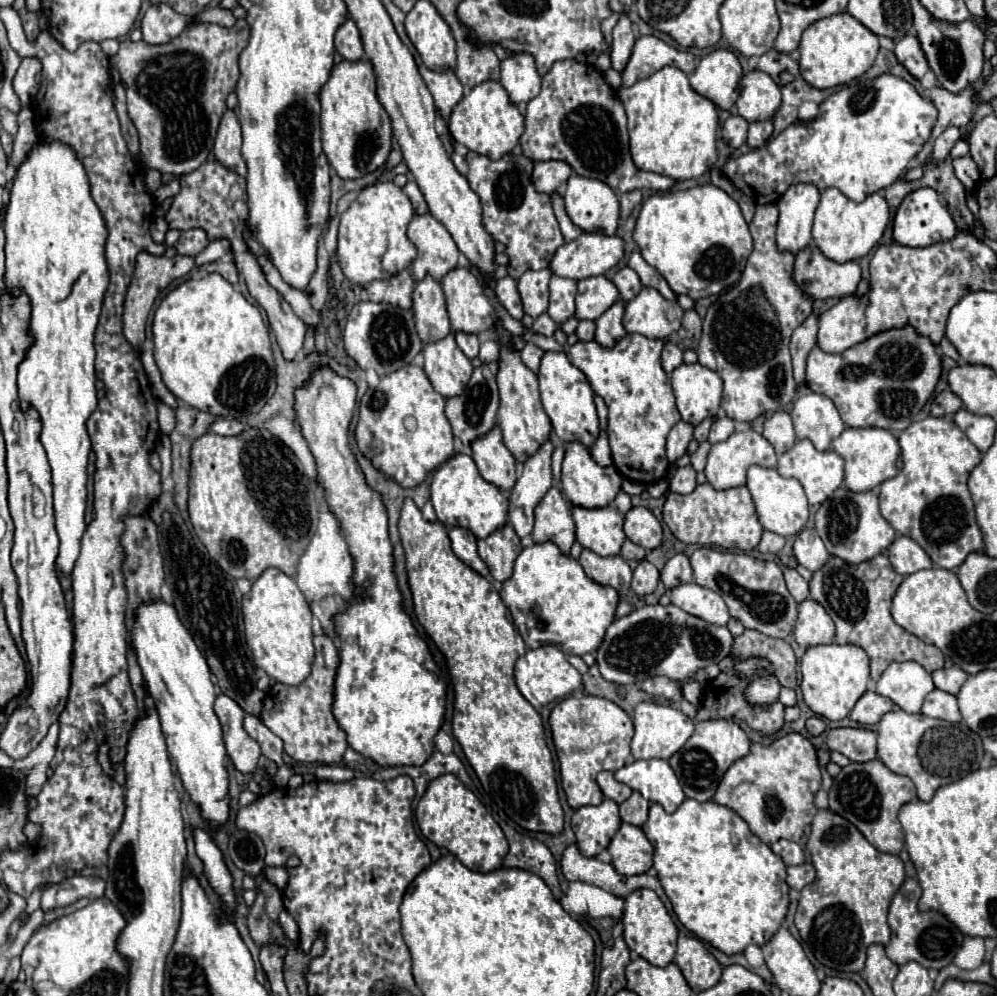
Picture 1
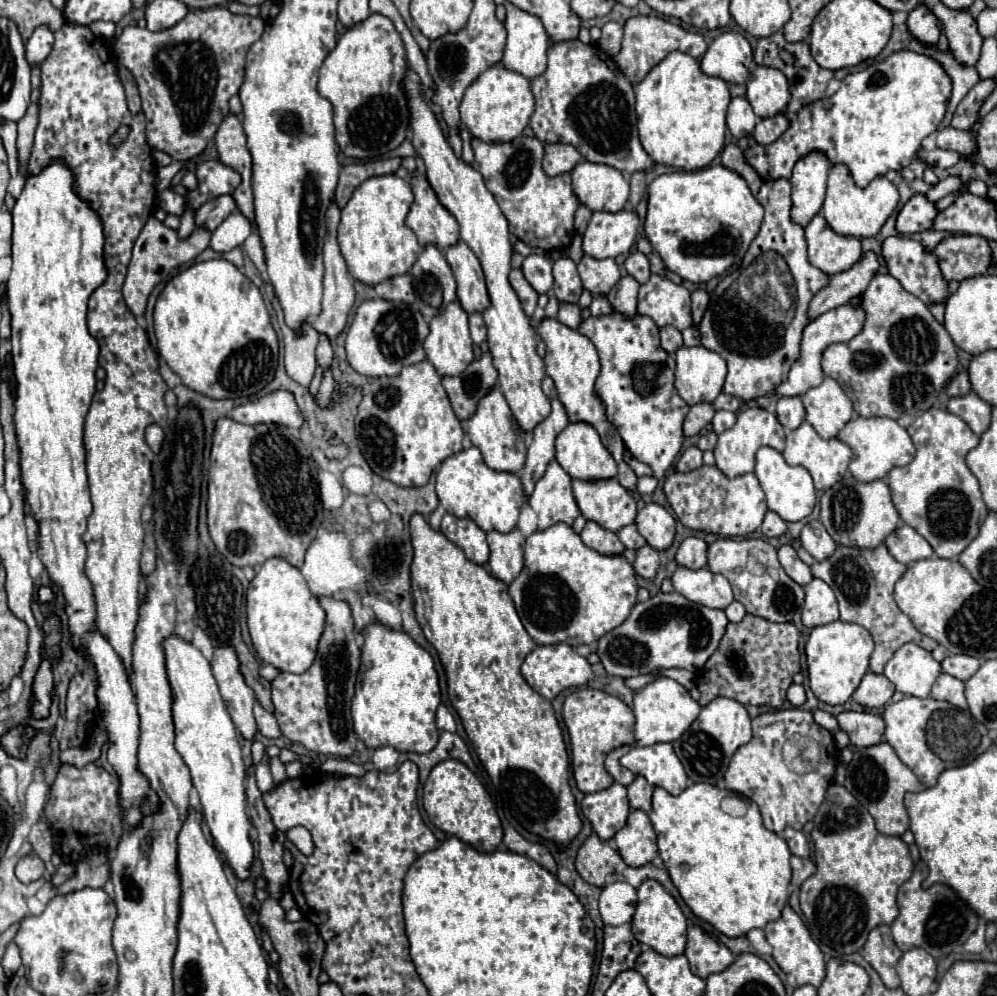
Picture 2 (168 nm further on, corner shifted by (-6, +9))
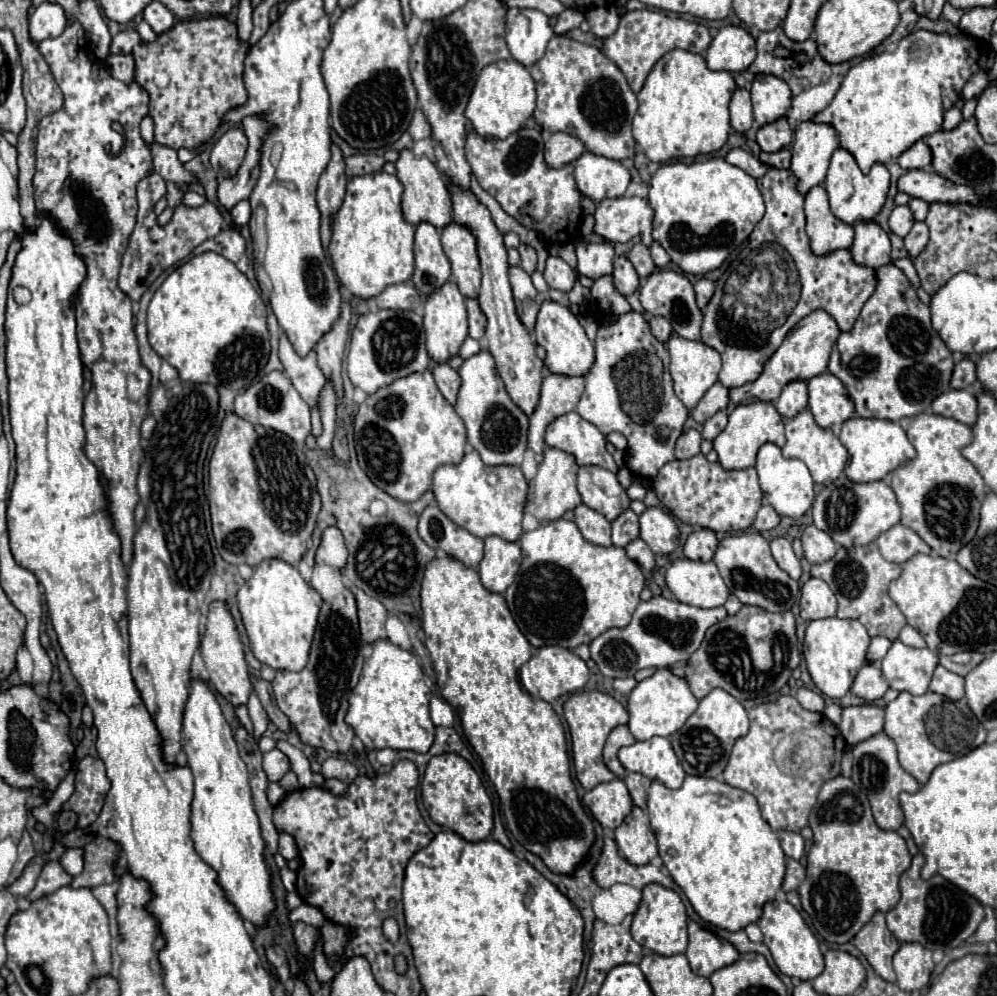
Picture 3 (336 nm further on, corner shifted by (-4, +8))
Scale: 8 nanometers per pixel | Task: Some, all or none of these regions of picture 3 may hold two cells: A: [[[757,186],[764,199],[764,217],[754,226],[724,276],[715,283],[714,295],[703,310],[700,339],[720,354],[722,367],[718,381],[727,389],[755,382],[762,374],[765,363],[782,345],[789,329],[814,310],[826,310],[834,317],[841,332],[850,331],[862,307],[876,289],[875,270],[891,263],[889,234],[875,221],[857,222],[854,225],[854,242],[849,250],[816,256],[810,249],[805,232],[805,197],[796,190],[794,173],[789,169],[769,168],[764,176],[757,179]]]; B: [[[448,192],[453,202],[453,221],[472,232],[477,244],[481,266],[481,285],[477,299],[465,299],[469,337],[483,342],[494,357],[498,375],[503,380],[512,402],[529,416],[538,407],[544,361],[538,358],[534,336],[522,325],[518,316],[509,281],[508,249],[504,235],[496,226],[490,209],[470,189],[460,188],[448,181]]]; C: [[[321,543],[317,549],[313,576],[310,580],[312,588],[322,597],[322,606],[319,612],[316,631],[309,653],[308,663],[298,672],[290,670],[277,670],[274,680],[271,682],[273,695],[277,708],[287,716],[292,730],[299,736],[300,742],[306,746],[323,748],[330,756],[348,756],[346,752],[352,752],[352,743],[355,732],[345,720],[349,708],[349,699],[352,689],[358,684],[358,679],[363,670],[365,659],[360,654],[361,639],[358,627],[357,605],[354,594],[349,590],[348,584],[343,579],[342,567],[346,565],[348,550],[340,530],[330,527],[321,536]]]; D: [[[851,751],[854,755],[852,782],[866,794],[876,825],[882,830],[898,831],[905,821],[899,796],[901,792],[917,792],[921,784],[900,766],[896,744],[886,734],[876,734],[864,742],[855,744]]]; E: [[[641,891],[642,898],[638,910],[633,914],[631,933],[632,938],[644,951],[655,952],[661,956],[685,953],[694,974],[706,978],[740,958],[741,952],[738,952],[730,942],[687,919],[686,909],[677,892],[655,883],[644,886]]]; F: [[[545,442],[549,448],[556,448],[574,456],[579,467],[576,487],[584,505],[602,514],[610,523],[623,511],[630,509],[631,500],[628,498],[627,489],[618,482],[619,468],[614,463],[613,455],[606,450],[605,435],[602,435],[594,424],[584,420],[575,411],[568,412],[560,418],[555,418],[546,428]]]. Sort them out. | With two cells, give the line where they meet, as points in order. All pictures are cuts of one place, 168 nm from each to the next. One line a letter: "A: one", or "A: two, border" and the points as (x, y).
A: two, border (849, 250), (849, 254), (855, 261), (860, 265), (869, 266), (874, 271)
B: two, border (477, 299), (481, 312), (486, 319), (483, 342)
C: one
D: one
E: two, border (688, 920), (686, 922), (688, 940), (685, 952)
F: two, border (579, 467), (581, 465), (600, 465), (616, 473)

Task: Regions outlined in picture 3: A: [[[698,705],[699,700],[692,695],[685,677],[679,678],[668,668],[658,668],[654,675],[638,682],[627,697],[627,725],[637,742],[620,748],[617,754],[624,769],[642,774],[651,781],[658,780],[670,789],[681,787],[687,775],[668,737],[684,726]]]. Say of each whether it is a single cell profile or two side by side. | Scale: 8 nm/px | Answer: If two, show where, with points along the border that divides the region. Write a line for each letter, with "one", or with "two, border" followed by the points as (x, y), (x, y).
A: two, border (667, 737), (653, 735), (648, 739), (637, 741)

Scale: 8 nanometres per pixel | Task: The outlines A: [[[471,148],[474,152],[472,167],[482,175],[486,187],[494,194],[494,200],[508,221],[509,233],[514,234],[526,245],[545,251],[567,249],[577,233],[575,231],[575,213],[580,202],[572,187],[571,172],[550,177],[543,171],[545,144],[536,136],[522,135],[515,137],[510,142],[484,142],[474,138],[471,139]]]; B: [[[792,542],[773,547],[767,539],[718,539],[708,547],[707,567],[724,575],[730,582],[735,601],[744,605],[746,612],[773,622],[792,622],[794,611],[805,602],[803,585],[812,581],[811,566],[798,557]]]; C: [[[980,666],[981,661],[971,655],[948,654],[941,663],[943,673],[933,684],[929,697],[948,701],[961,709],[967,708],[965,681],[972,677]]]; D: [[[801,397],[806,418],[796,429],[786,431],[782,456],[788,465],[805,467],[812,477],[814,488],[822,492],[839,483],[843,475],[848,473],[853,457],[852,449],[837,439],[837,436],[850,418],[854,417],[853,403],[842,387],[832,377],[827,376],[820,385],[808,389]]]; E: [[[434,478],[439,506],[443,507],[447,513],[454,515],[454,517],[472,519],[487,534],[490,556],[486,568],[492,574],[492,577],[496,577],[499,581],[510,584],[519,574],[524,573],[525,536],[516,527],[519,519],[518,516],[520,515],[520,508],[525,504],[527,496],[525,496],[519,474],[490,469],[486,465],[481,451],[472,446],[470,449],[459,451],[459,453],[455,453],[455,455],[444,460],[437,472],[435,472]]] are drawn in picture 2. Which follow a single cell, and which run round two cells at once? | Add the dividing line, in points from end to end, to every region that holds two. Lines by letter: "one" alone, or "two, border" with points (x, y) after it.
A: one
B: two, border (777, 547), (776, 554), (779, 565), (802, 586)
C: two, border (943, 672), (947, 672), (964, 682)
D: two, border (805, 421), (824, 438), (836, 438)
E: two, border (515, 528), (508, 532), (489, 530), (486, 533)

